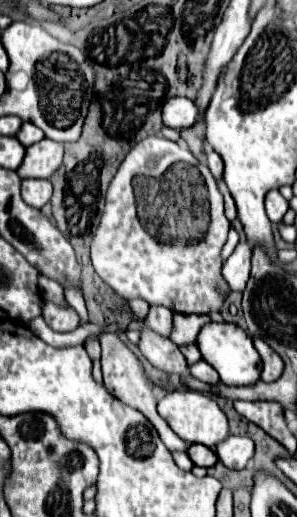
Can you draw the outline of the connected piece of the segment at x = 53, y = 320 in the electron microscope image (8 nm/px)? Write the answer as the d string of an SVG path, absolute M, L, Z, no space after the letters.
M43 302L43 318L47 326L55 332L73 332L81 326L79 314L71 306L59 306L53 302Z

